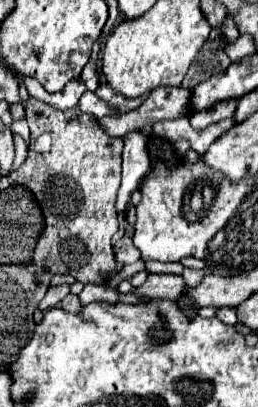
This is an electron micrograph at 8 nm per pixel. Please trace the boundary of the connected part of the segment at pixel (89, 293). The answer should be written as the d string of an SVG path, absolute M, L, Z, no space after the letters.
M86 284L78 298L82 304L88 304L88 302L110 302L110 304L114 304L114 302L118 302L118 292L110 290L106 286Z

